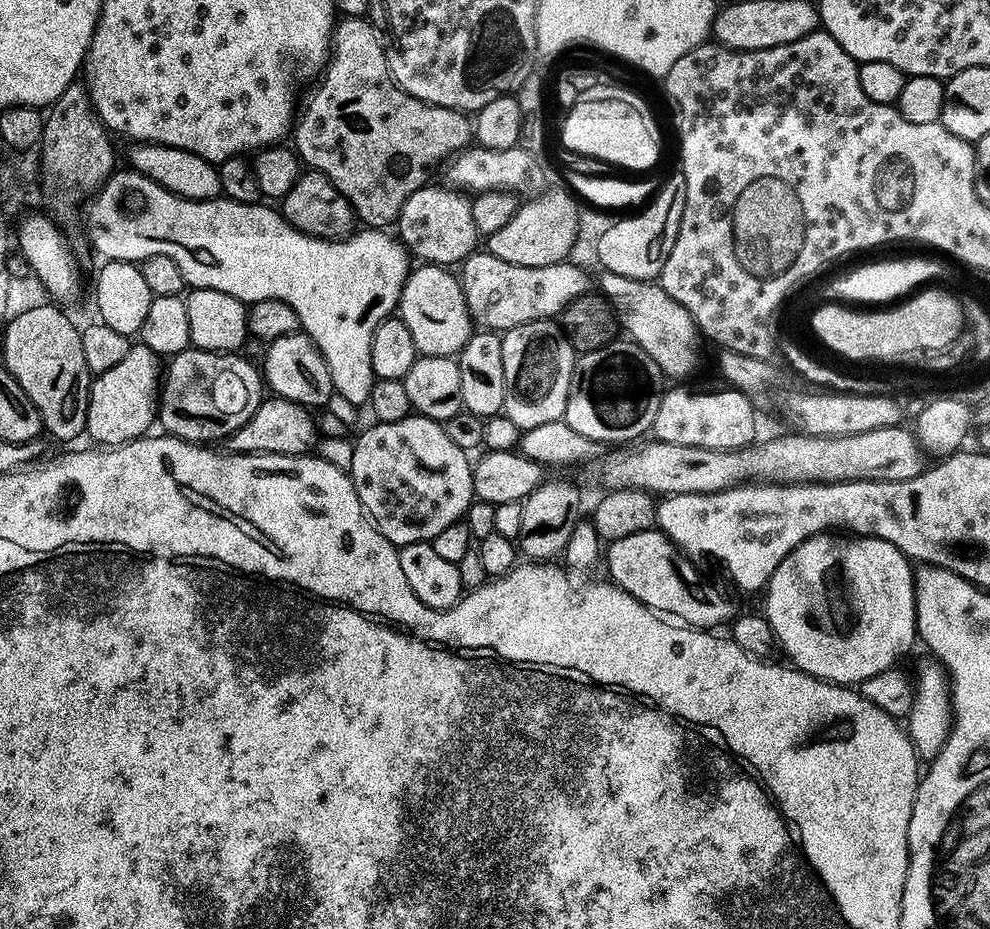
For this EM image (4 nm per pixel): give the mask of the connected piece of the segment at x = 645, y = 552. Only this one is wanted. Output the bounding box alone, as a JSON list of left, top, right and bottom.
[606,526,738,630]

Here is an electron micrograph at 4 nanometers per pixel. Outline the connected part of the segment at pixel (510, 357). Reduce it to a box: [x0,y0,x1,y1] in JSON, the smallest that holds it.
[501,319,577,430]

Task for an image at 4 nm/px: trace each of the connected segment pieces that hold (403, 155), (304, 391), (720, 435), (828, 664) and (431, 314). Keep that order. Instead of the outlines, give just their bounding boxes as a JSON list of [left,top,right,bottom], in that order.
[[294,18,474,230],[262,330,334,410],[650,386,757,448],[762,534,918,686],[398,262,474,357]]

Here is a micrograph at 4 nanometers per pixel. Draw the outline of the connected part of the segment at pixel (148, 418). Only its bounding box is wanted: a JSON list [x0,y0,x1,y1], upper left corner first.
[86,343,162,446]

